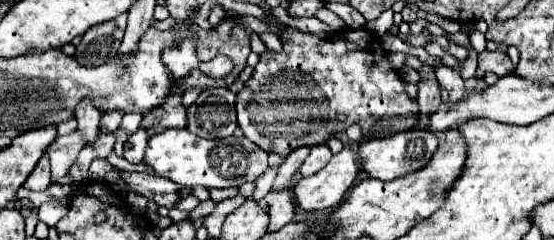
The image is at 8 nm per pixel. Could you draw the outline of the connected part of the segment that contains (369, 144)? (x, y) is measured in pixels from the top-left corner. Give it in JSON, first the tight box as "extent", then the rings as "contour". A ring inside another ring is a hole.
{"extent":[357,128,439,180],"contour":[[[413,128],[407,132],[399,132],[393,134],[389,138],[373,138],[373,140],[363,140],[359,144],[357,156],[361,162],[361,168],[371,176],[371,178],[379,178],[379,180],[395,180],[399,176],[405,176],[409,172],[415,172],[419,168],[423,168],[429,158],[433,156],[433,152],[437,150],[439,144],[439,136],[437,132],[431,130],[421,130],[421,128]]]}

